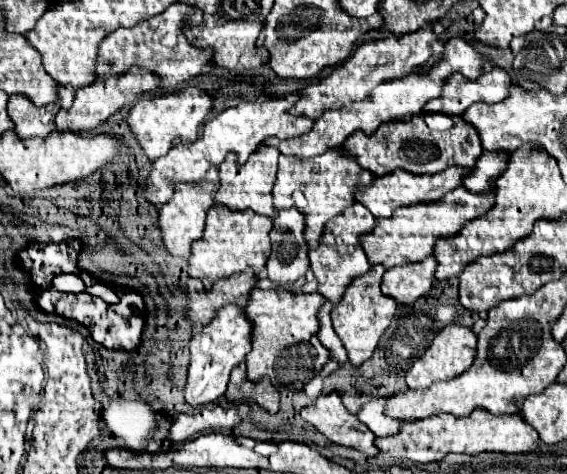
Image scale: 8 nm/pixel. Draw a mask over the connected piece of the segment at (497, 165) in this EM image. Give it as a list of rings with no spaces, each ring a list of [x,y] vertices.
[[[484,151],[476,165],[462,177],[462,185],[472,193],[488,193],[494,189],[494,181],[508,167],[508,153],[488,153]]]

